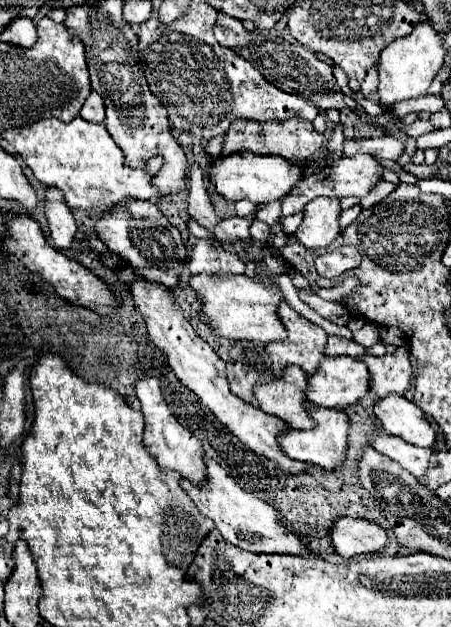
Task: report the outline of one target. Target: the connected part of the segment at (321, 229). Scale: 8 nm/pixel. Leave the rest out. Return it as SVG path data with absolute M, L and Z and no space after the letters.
M315 198L303 210L303 222L295 230L295 240L307 250L329 246L339 236L339 200Z

